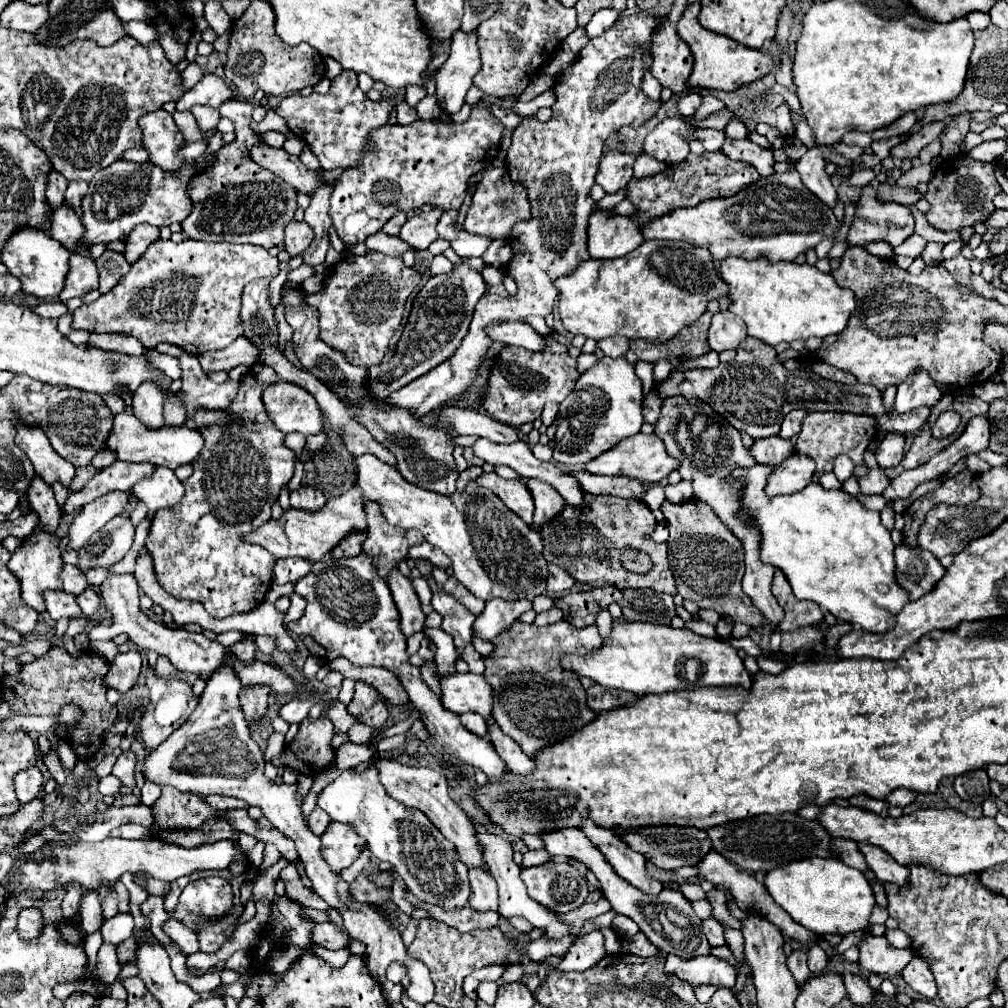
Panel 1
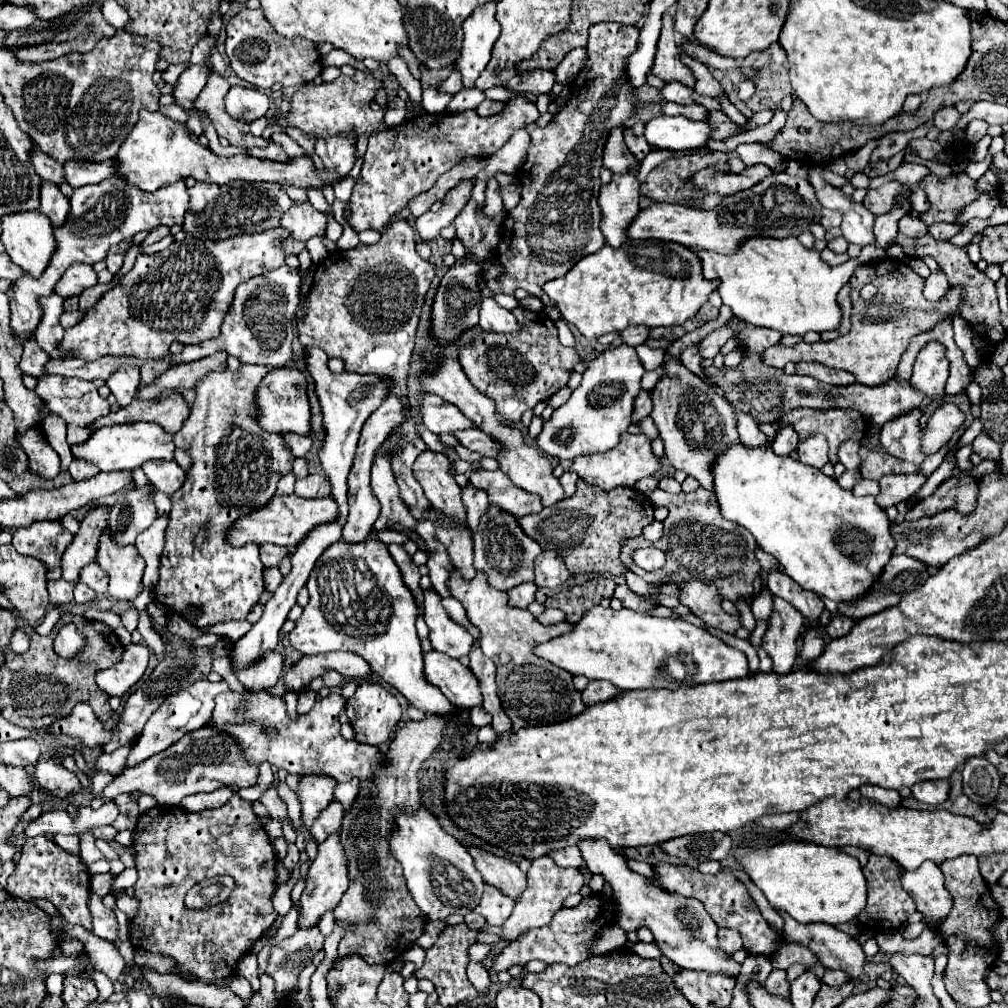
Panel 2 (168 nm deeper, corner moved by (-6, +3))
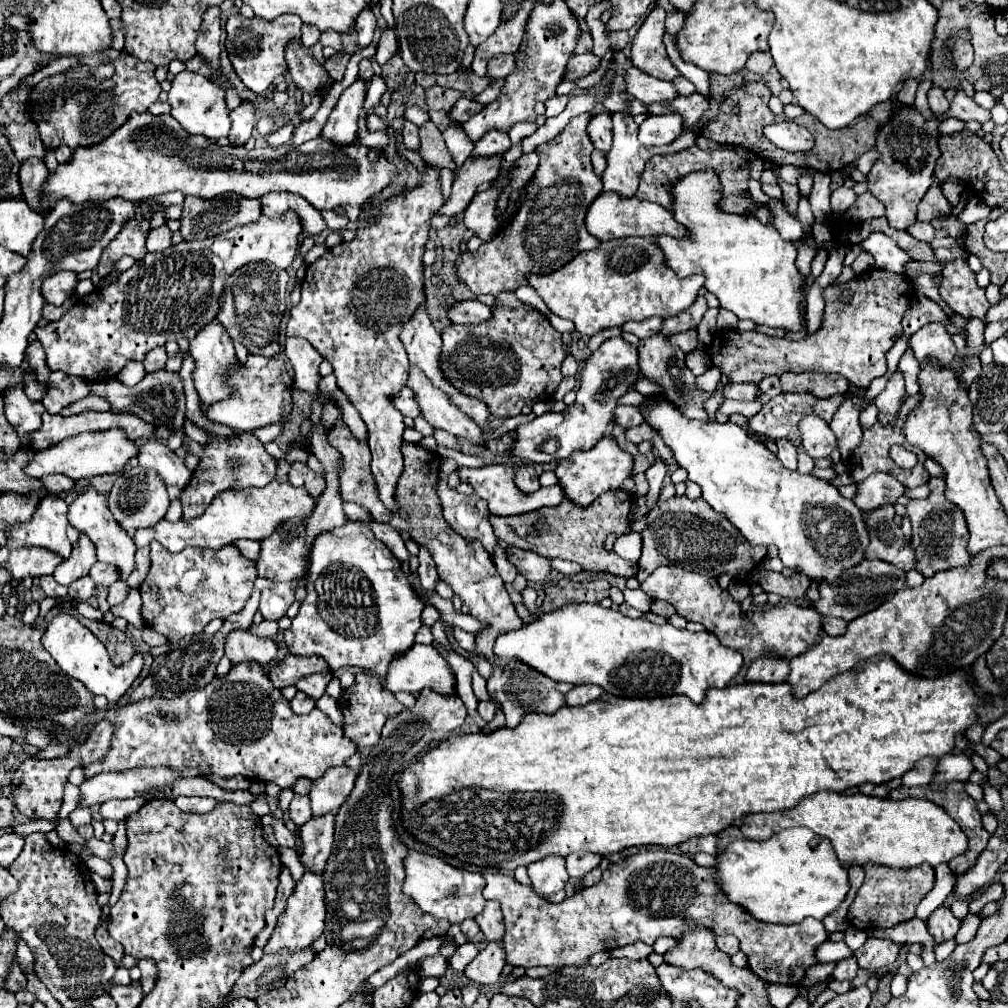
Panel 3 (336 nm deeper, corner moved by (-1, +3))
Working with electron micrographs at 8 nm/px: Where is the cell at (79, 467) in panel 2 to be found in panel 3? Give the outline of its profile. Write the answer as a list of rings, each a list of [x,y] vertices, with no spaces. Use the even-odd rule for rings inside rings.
[[[48,475],[42,479],[42,485],[44,489],[48,489],[50,493],[64,493],[64,491],[70,491],[74,481],[64,477],[64,475]]]

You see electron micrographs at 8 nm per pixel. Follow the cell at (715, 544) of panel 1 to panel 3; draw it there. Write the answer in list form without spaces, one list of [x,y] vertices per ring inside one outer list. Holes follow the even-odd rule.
[[[686,495],[682,497],[672,497],[668,501],[658,501],[654,509],[648,511],[646,515],[646,529],[642,531],[642,557],[638,565],[638,581],[644,581],[658,565],[682,565],[684,569],[692,571],[698,569],[700,573],[704,571],[714,571],[714,577],[720,577],[724,573],[732,573],[732,577],[744,577],[746,571],[754,569],[754,565],[760,565],[762,559],[766,557],[766,547],[752,547],[744,537],[740,537],[740,531],[722,515],[716,513],[706,501],[696,499],[690,501]]]

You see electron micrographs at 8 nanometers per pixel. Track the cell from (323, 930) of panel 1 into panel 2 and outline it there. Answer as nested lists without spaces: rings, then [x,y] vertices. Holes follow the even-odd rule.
[[[297,929],[293,937],[287,937],[273,947],[267,973],[275,979],[275,991],[287,993],[295,987],[299,971],[311,965],[313,953],[323,947],[323,933],[319,929]]]

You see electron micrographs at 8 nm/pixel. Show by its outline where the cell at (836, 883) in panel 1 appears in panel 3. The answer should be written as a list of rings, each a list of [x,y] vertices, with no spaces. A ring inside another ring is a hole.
[[[804,827],[796,829],[784,829],[776,835],[772,835],[768,841],[750,841],[750,839],[738,839],[730,843],[722,853],[716,855],[716,883],[722,889],[722,893],[732,901],[734,905],[740,905],[744,911],[748,911],[752,917],[764,923],[800,923],[806,917],[814,917],[822,921],[828,913],[832,913],[846,897],[850,885],[848,885],[848,873],[840,865],[830,841],[822,839],[820,843],[814,841],[814,833]]]

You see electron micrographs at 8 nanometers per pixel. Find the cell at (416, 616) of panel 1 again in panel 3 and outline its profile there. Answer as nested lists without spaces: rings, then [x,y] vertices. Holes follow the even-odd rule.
[[[370,521],[370,529],[374,531],[376,539],[380,539],[380,541],[396,555],[396,559],[408,561],[410,553],[408,553],[408,549],[404,547],[404,541],[402,541],[400,533],[398,533],[396,529],[392,529],[392,525],[380,525],[378,521]]]

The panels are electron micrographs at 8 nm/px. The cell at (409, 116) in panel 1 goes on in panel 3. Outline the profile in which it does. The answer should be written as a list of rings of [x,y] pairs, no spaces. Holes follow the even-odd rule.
[[[386,27],[382,37],[380,37],[380,45],[378,45],[378,53],[376,53],[376,61],[380,65],[384,65],[386,61],[390,61],[390,57],[396,53],[398,49],[398,43],[396,43],[396,35],[394,35],[394,29]]]

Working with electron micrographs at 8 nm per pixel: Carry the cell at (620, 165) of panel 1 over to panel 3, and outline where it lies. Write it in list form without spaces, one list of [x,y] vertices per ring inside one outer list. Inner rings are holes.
[[[598,113],[594,117],[590,117],[588,123],[588,135],[590,141],[594,143],[596,149],[608,153],[608,149],[612,147],[612,119],[610,113]]]

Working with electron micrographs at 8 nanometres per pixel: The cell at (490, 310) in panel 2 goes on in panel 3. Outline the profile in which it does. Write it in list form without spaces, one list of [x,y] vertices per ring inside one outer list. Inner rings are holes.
[[[472,299],[472,301],[458,301],[454,305],[448,307],[446,311],[448,319],[452,323],[462,323],[462,325],[470,325],[470,323],[482,323],[488,321],[492,317],[490,307],[486,307],[484,303]]]

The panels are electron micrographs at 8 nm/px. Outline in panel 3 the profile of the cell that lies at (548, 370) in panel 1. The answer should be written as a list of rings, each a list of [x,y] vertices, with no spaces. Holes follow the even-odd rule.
[[[514,291],[496,295],[492,321],[478,325],[450,325],[442,331],[440,371],[460,393],[484,401],[490,415],[506,419],[536,401],[552,401],[562,381],[560,365],[566,359],[560,333],[534,307],[518,303]]]

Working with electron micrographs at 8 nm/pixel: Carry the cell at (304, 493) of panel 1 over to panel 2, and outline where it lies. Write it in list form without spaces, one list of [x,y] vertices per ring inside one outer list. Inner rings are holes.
[[[317,473],[307,475],[305,479],[299,479],[295,483],[295,495],[303,499],[315,499],[315,497],[329,497],[331,495],[331,485],[327,477],[321,477]]]

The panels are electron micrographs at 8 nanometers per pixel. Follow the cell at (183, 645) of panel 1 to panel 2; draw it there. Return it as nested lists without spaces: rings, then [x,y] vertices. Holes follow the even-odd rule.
[[[105,531],[99,541],[97,563],[109,575],[109,595],[117,601],[133,601],[141,593],[145,561],[135,547],[117,547]]]

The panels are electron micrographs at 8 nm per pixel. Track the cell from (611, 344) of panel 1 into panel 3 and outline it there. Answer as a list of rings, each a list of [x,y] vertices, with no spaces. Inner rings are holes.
[[[650,317],[650,319],[644,319],[644,321],[630,321],[622,327],[622,331],[628,331],[628,333],[634,333],[638,339],[646,339],[646,337],[652,337],[656,333],[660,333],[660,325],[664,323],[662,317]]]

